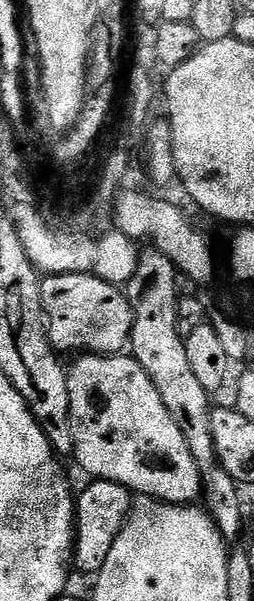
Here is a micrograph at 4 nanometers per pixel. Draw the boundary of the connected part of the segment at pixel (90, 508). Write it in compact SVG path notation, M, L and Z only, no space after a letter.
M98 478L88 483L75 498L75 566L89 576L95 576L111 552L111 544L119 536L125 521L133 513L134 495L123 484Z

